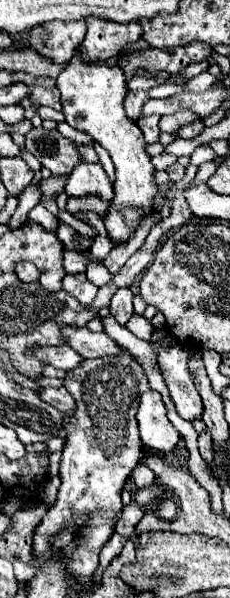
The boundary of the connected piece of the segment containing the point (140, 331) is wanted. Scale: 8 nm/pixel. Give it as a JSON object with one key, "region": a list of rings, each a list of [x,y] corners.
{"region":[[[134,315],[134,317],[126,323],[126,327],[128,327],[136,337],[140,337],[140,339],[144,339],[144,341],[150,341],[150,337],[152,337],[152,333],[154,333],[152,321],[148,321],[148,319],[142,317],[142,315]]]}

